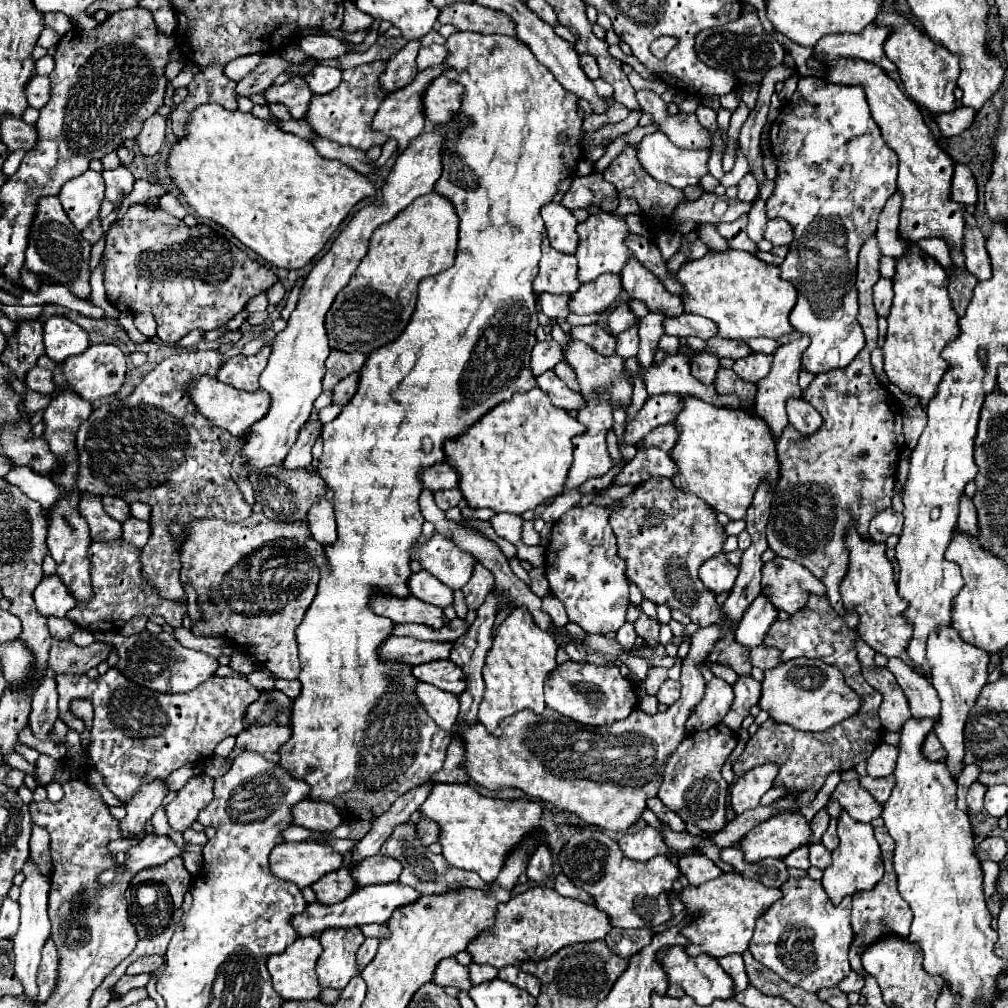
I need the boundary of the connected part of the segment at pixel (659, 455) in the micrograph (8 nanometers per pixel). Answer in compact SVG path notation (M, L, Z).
M661 449L637 451L635 459L629 461L619 475L615 475L615 485L639 485L649 477L673 477L677 473L677 465L669 461L669 455Z

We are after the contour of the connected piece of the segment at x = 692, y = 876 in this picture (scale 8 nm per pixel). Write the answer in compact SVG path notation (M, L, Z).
M691 853L679 859L681 873L689 879L691 885L703 885L711 879L717 879L723 871L703 853Z

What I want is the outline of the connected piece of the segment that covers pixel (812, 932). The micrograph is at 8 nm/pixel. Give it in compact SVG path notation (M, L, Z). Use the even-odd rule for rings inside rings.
M789 877L781 885L783 897L775 901L759 919L749 943L751 955L775 971L789 985L815 993L823 987L835 987L837 981L849 975L847 951L853 941L849 929L851 897L845 897L839 905L827 897L821 881L805 877Z

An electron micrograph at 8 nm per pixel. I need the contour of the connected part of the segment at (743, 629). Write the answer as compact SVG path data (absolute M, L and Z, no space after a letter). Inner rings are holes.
M757 597L753 605L743 613L743 619L739 621L735 629L735 641L747 649L753 649L761 645L769 625L777 619L777 609L773 609L771 601L765 601L765 597Z

